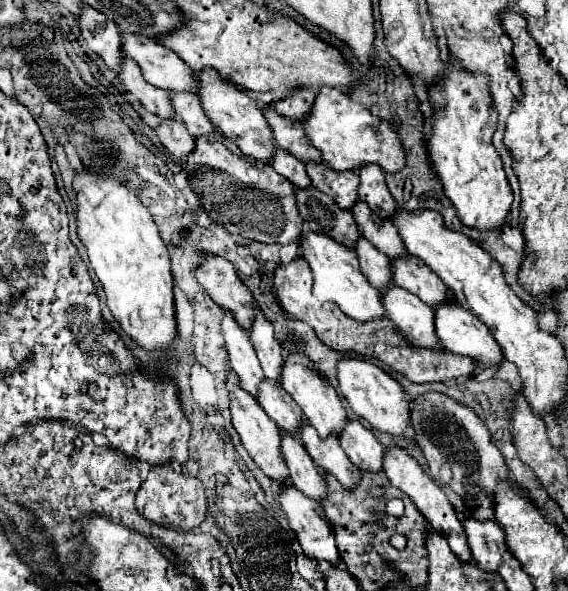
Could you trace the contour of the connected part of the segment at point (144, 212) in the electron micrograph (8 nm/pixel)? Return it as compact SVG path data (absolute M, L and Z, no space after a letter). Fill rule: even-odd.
M94 173L76 175L74 191L78 193L78 237L88 249L90 265L104 287L110 313L140 349L150 353L172 351L178 335L172 261L152 215L136 193L120 185L114 177Z

